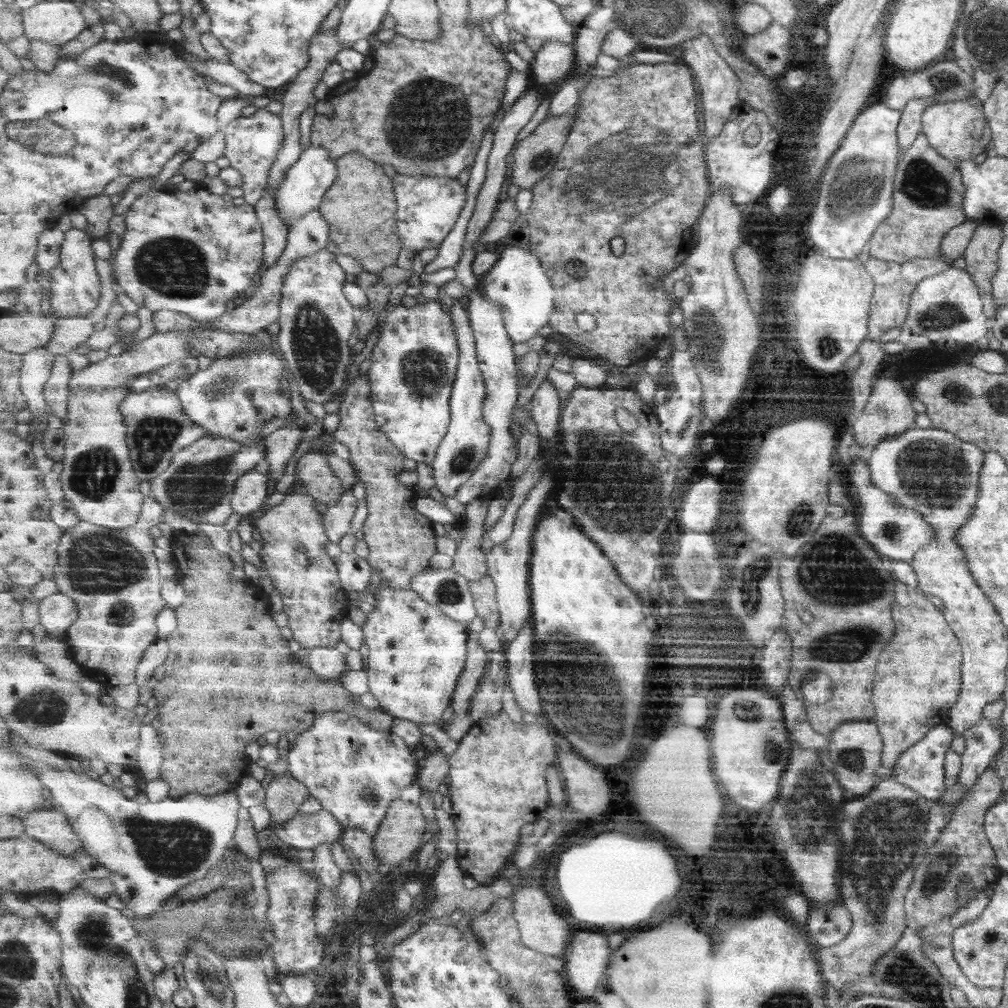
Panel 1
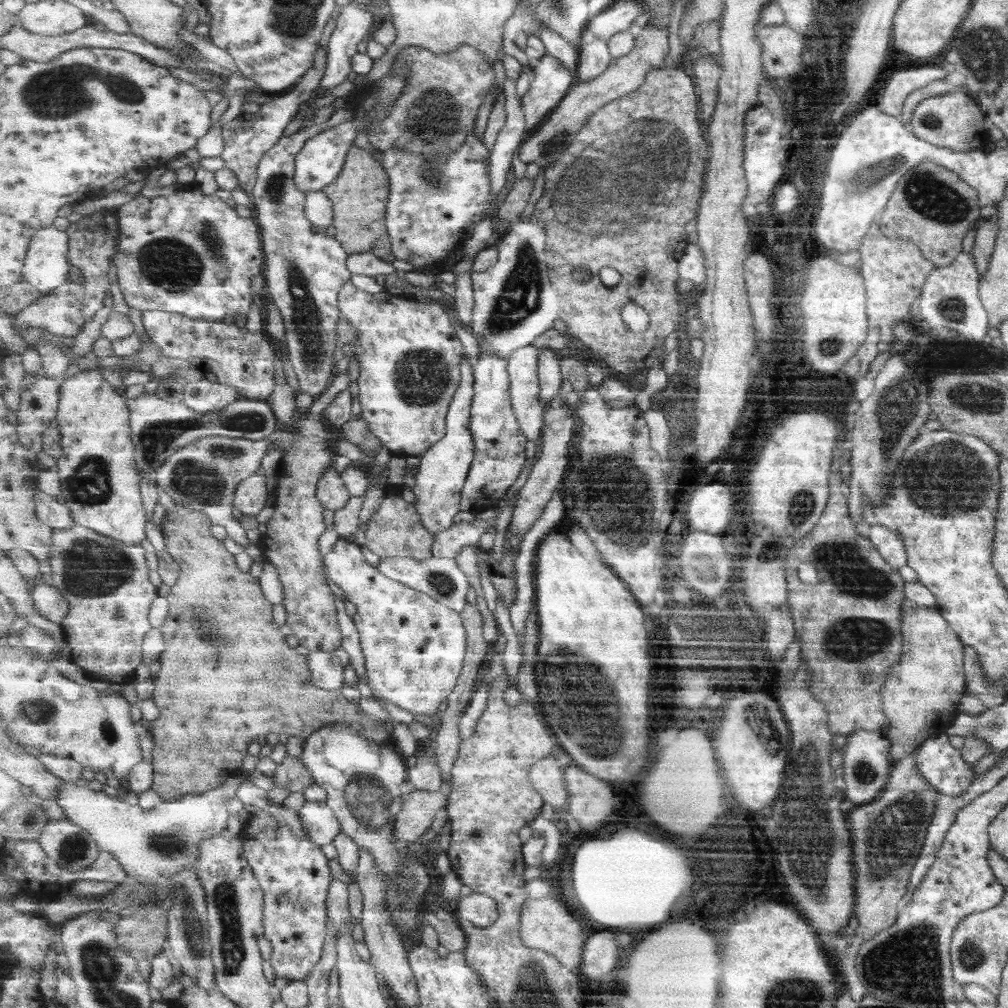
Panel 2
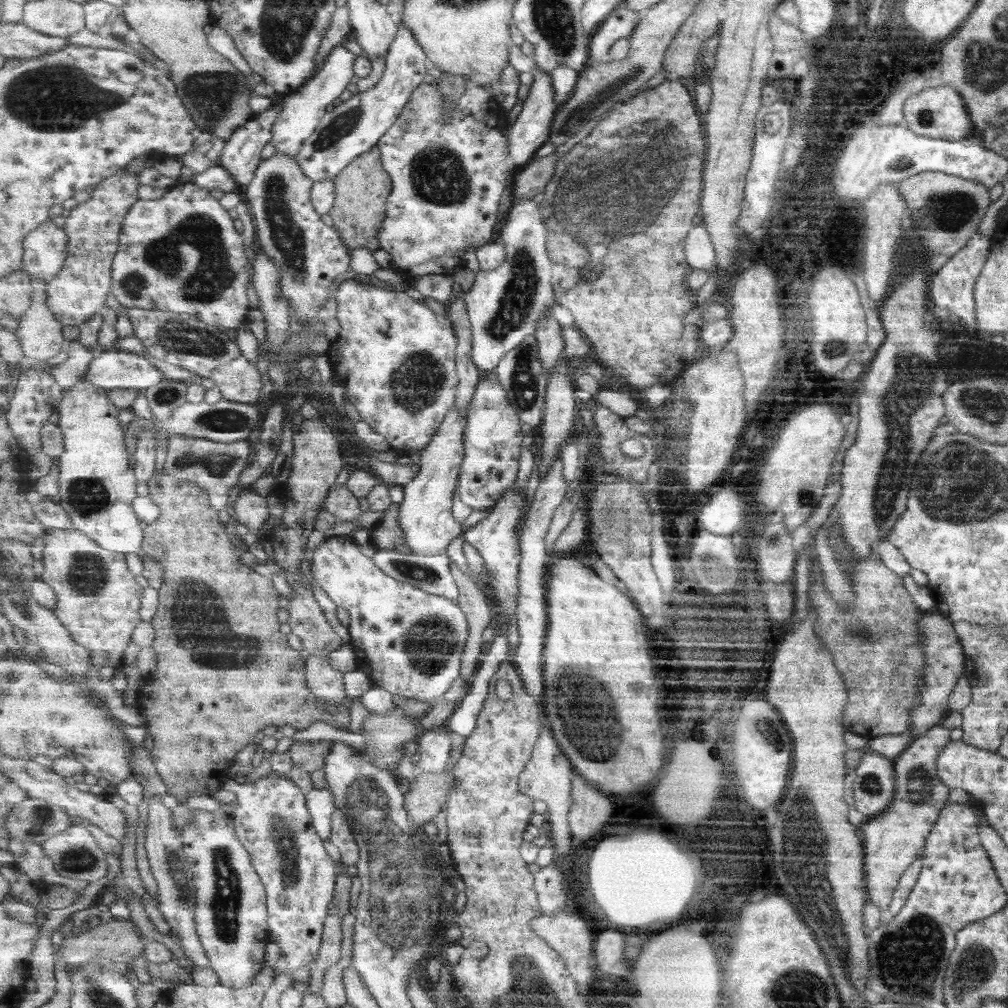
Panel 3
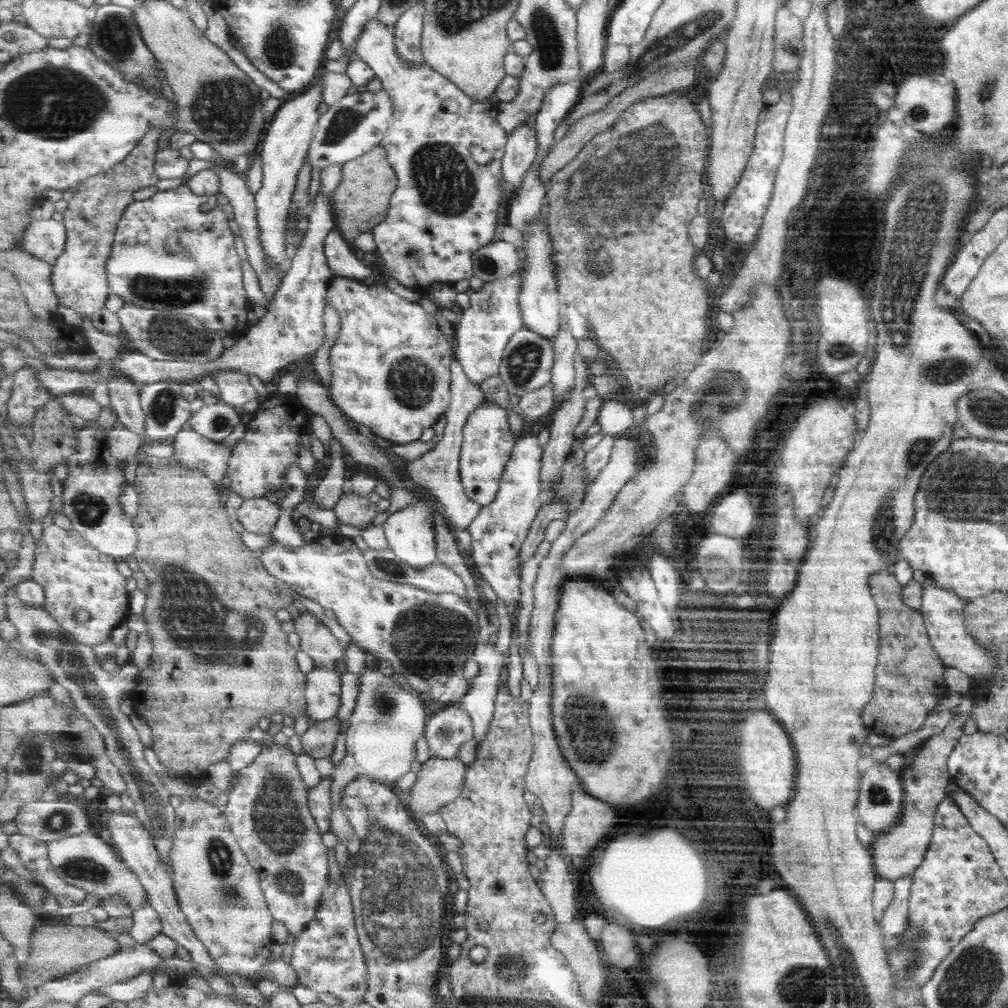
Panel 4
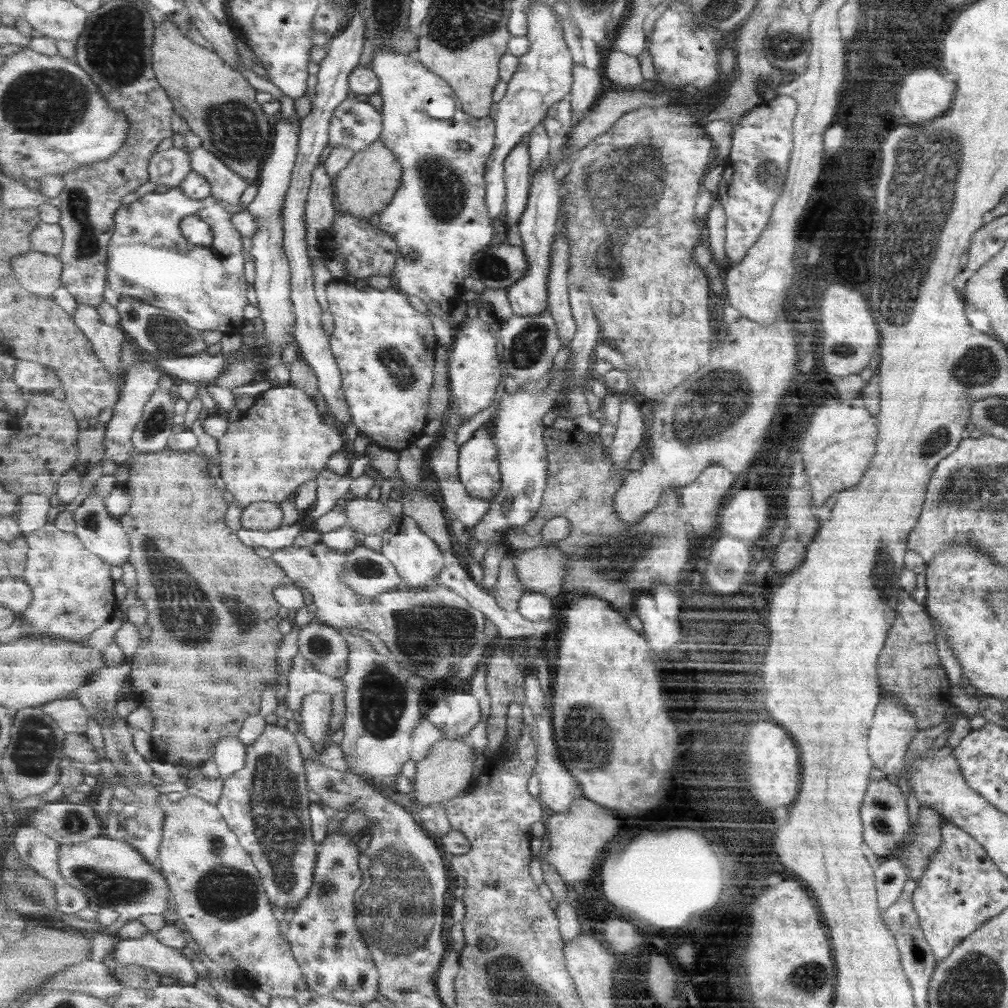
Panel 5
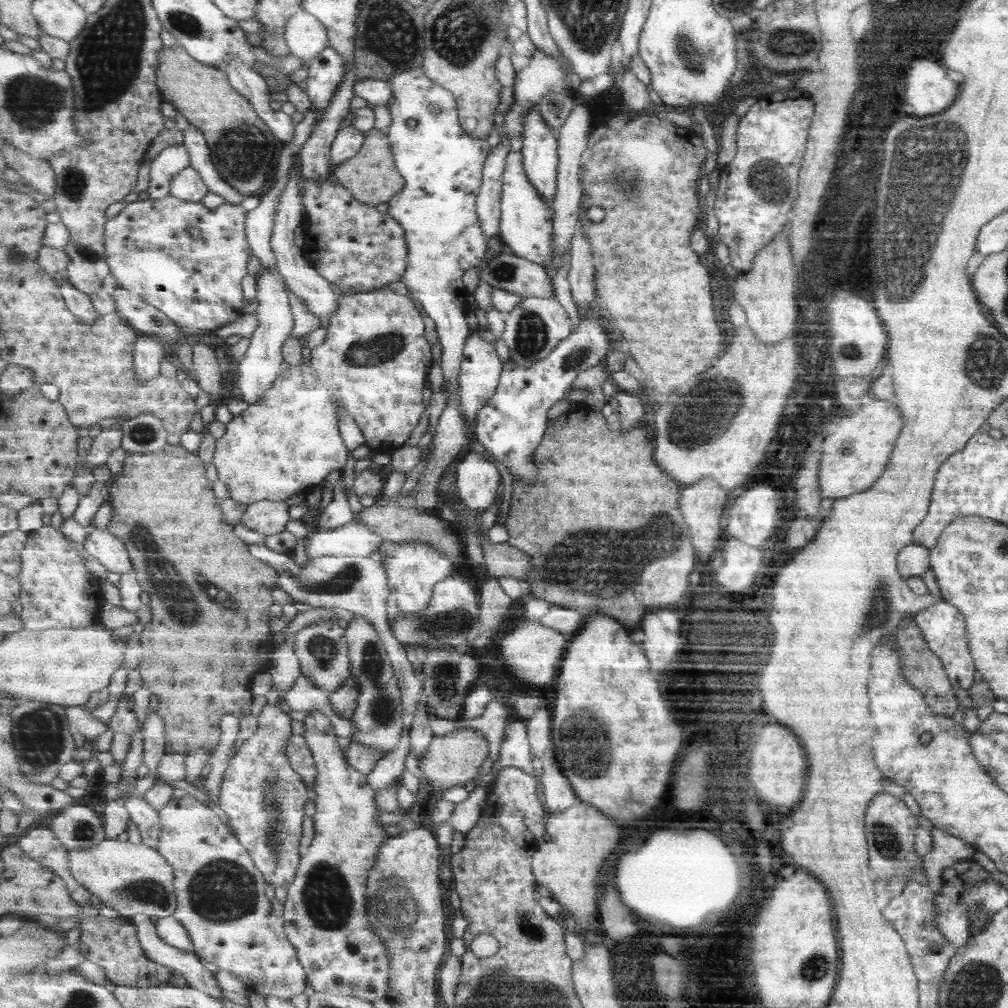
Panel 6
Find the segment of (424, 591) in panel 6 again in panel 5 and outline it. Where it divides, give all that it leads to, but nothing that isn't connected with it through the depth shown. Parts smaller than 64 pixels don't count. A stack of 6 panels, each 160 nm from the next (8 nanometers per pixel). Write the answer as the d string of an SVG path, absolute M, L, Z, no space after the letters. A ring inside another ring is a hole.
M403 512L394 516L394 521L382 537L384 541L381 552L391 560L399 574L408 582L408 589L424 589L433 585L442 568L447 566L450 560L435 540L423 532L417 521Z

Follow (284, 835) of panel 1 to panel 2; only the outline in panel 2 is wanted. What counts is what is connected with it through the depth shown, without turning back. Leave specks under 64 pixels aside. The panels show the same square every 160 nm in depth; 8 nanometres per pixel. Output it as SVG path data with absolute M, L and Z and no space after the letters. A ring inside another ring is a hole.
M306 802L300 808L302 825L309 832L310 839L320 846L332 844L342 832L342 826L333 809L325 802Z

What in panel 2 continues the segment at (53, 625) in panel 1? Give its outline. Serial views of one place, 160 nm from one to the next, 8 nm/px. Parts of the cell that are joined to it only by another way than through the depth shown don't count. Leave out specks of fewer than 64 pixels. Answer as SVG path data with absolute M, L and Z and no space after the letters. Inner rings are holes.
M41 583L32 589L35 606L47 619L62 624L69 614L70 604L63 593L52 584Z

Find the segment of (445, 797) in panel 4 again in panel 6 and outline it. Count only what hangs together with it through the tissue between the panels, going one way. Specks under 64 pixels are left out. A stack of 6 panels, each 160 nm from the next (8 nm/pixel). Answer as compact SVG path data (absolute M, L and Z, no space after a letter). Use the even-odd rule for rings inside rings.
M473 728L454 729L446 735L435 735L420 765L421 773L433 790L449 790L453 786L465 786L469 780L478 781L481 766L490 756L490 741Z

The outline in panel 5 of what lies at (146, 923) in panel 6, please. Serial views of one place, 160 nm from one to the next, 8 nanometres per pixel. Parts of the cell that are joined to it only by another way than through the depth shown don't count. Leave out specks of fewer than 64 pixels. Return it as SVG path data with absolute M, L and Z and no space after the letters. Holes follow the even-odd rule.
M152 932L143 938L122 940L117 946L117 954L124 964L152 968L180 984L193 985L199 978L191 960L181 953L181 949L165 946Z

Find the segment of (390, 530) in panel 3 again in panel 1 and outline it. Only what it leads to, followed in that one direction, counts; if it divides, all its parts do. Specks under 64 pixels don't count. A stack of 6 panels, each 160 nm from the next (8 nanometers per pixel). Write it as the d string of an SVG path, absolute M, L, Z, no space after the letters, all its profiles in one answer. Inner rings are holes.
M368 372L357 375L352 380L352 383L343 392L342 398L339 399L340 425L331 437L349 447L351 453L350 463L356 470L358 480L364 484L368 514L361 530L370 550L367 558L369 564L378 571L381 580L383 578L388 580L386 586L411 590L413 577L427 570L431 564L431 559L437 553L437 544L435 544L437 532L435 531L435 524L415 508L416 491L399 481L397 474L404 471L404 454L379 428L374 405L371 402L371 393Z

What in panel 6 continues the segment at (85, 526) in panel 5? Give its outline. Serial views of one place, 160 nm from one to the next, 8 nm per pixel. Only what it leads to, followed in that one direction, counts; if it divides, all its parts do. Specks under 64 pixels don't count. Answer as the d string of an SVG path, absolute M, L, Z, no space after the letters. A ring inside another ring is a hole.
M93 521L91 530L84 540L84 547L101 561L110 572L122 574L133 572L134 564L123 541L108 528L99 529Z

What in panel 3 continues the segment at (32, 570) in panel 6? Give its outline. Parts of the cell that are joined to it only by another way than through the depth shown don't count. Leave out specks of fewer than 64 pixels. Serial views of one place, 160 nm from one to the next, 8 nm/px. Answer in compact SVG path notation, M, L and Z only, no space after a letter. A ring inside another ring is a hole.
M50 529L45 533L43 538L43 542L45 543L44 551L43 551L43 562L44 568L41 578L47 584L50 584L53 587L53 590L57 593L58 596L58 605L53 610L59 617L59 620L63 622L63 625L69 630L71 637L74 638L75 641L78 642L79 645L91 650L91 661L94 662L95 666L98 667L112 667L113 669L117 669L125 665L123 654L125 654L125 650L129 648L129 643L132 641L135 629L138 628L138 625L142 623L141 614L139 614L139 610L141 610L141 598L143 598L143 587L139 584L135 573L129 568L128 560L126 555L120 552L110 551L106 548L103 548L102 545L97 544L90 536L87 536L87 533L81 532L79 529L69 529L69 530L61 530L61 529Z

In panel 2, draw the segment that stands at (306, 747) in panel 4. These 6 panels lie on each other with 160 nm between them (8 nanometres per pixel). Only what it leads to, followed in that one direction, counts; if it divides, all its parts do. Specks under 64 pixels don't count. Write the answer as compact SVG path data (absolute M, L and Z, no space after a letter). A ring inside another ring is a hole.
M287 754L284 761L276 768L273 781L279 788L302 792L314 783L314 778L299 756L293 757Z

